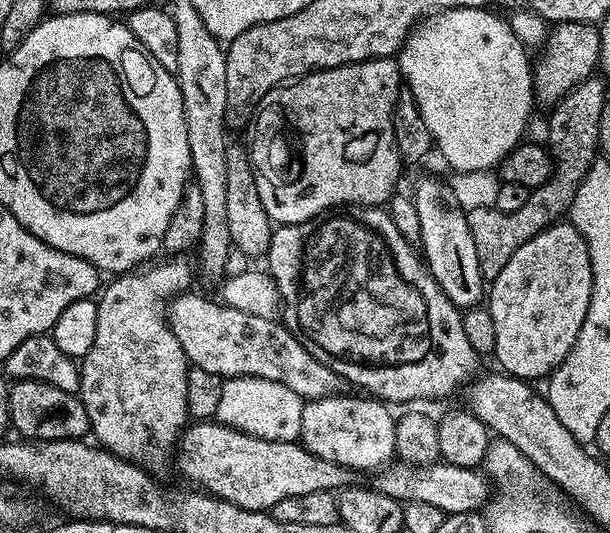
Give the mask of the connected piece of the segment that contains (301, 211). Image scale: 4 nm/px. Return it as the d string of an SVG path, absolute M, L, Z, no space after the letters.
M374 57L371 61L355 61L342 67L330 67L329 69L317 69L314 73L308 73L303 77L285 84L284 90L278 93L278 100L283 106L294 115L295 122L300 124L299 130L304 130L304 139L306 142L306 162L307 169L303 171L303 178L293 185L286 187L276 187L273 182L267 179L256 178L259 198L269 219L277 226L297 225L303 221L310 221L335 210L337 207L380 207L387 202L388 198L397 192L396 180L400 177L400 168L402 162L400 153L396 150L396 140L394 139L394 127L392 126L392 109L396 105L396 99L402 92L402 78L400 76L399 64L392 57Z

